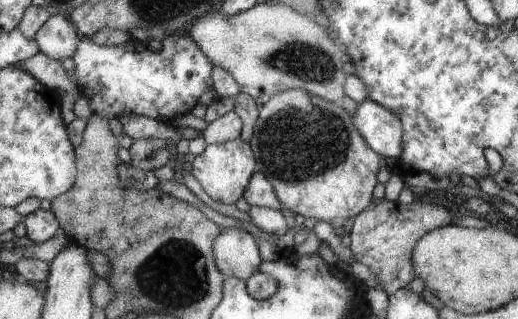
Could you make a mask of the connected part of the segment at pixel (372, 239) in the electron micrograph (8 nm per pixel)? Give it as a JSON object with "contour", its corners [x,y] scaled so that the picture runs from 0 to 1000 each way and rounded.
{"contour":[[[726,630],[681,680],[674,724],[676,787],[687,818],[710,837],[716,862],[732,881],[736,909],[751,928],[766,906],[788,897],[801,868],[792,806],[799,765],[828,724],[873,699],[873,674],[876,668],[869,652],[844,639]]]}

